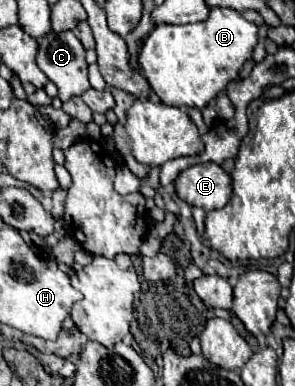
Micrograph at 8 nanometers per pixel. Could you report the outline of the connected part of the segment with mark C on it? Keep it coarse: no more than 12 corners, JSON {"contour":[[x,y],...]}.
{"contour":[[72,31],[38,39],[38,67],[62,101],[90,89]]}

